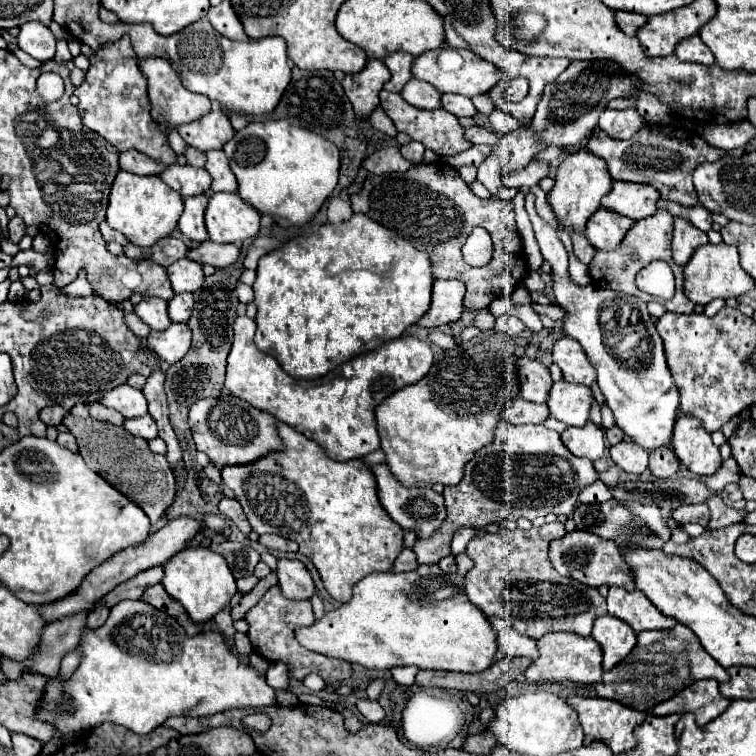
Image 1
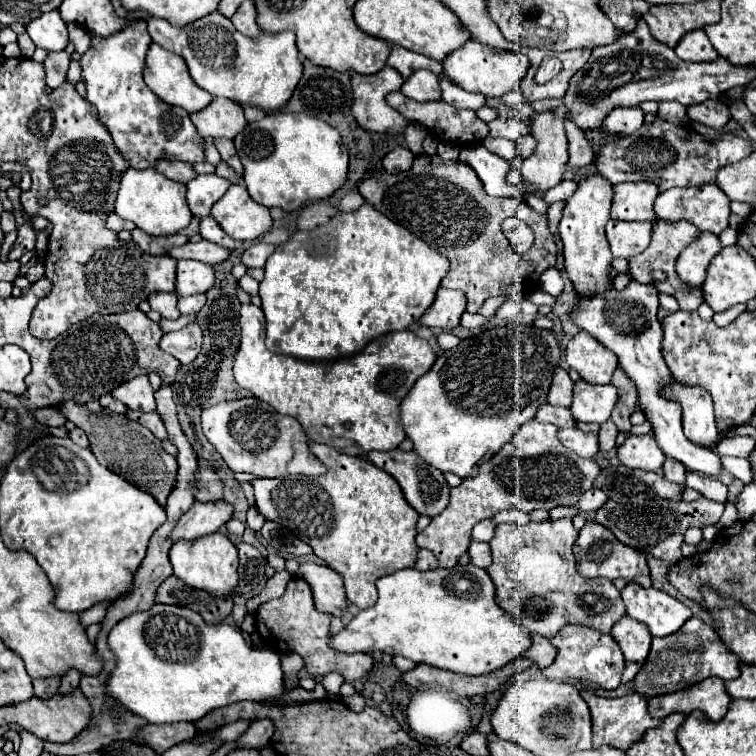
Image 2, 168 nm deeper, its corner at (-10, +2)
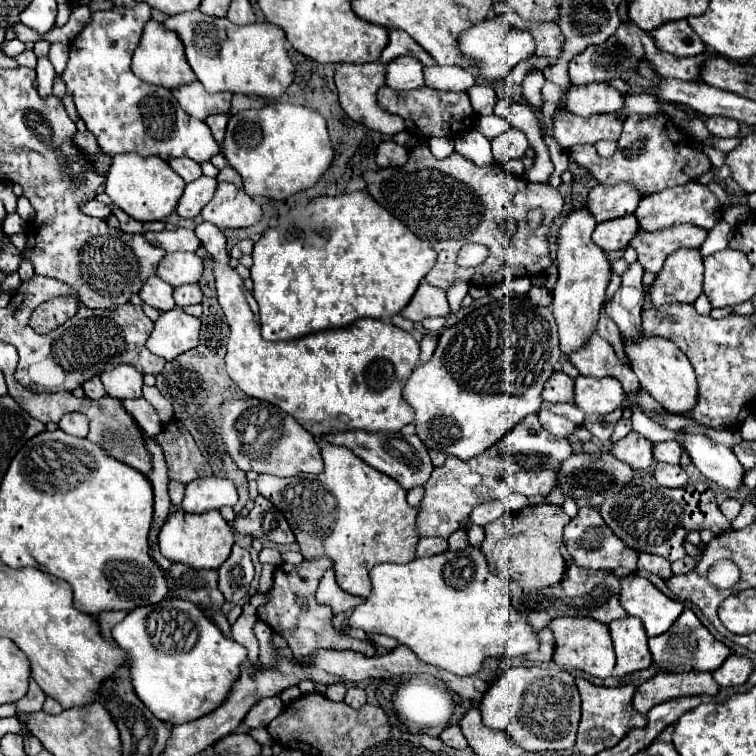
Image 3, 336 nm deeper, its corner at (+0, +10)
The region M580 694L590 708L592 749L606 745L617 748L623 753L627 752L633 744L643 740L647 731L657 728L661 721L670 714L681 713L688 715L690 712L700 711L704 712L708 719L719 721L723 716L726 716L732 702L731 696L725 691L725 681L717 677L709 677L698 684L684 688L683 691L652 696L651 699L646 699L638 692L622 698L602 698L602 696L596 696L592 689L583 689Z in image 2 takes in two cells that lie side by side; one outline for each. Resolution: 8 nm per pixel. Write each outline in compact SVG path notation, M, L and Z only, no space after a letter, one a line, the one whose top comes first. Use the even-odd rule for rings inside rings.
M709 677L683 691L652 696L648 699L648 711L659 721L673 713L688 715L693 711L704 712L708 719L719 721L726 716L731 702L731 696L725 691L725 681Z
M583 689L580 691L580 694L590 708L592 749L606 745L625 753L633 744L643 740L647 731L657 728L661 724L661 721L650 716L648 699L638 692L623 696L622 698L602 698L602 696L596 696L592 689Z

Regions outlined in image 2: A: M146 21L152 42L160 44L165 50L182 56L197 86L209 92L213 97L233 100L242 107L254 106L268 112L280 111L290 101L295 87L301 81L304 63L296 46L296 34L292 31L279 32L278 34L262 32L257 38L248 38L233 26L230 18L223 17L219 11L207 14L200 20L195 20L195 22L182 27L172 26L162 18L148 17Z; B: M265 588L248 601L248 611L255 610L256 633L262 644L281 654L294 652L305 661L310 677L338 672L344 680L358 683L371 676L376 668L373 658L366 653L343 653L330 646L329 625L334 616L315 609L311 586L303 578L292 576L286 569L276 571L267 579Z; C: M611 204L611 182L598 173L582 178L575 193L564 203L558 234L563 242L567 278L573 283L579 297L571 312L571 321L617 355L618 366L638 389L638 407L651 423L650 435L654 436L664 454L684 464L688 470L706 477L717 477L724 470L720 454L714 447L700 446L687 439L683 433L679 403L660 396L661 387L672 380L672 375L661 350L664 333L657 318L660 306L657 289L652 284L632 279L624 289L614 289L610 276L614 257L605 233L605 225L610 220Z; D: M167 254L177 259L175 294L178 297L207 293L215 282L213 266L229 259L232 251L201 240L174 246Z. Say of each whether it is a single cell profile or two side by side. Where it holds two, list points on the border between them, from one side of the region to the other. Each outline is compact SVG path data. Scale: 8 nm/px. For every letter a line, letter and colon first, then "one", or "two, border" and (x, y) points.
A: one
B: two, border (293, 576), (286, 584), (284, 592), (280, 596), (264, 601), (255, 610)
C: two, border (613, 289), (610, 288), (604, 292), (579, 298)
D: two, border (178, 261), (182, 258), (196, 259), (208, 263), (212, 267)

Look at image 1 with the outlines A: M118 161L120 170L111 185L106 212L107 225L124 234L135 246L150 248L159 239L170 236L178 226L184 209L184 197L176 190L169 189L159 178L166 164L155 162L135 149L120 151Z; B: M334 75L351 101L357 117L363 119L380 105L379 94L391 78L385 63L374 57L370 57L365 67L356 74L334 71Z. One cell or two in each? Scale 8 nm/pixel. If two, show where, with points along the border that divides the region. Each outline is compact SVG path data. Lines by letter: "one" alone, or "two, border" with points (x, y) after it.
A: two, border (120, 169), (126, 169), (136, 174), (158, 175)
B: one

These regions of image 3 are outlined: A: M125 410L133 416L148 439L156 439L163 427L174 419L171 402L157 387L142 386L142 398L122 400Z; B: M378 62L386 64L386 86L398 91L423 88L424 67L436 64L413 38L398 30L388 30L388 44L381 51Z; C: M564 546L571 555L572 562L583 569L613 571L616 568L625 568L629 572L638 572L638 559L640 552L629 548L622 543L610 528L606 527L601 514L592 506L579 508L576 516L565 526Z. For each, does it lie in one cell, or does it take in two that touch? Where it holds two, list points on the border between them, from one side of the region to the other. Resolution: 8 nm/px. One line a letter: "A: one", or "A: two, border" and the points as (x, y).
A: two, border (142, 396), (158, 415), (162, 427)
B: two, border (386, 64), (401, 55), (410, 55), (416, 58), (423, 67)
C: one

